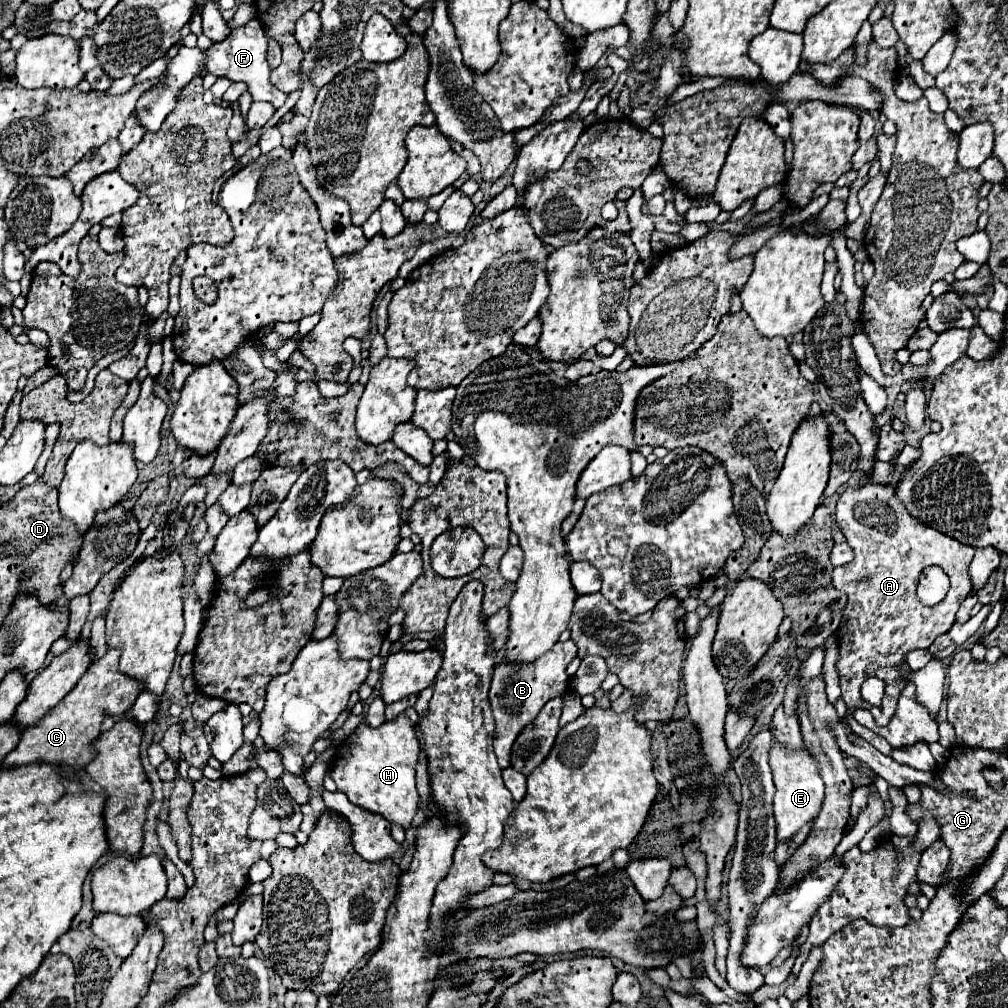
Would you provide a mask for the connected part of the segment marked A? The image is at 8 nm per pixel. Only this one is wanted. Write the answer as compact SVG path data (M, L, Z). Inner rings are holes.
M865 484L865 486L849 486L837 500L835 522L839 530L845 534L847 544L853 548L853 562L839 566L833 570L833 586L847 594L847 606L843 610L843 620L837 630L839 638L839 680L841 680L841 696L847 704L847 720L851 730L875 746L881 754L889 756L891 746L885 738L875 732L861 728L853 720L855 708L871 710L877 726L887 726L901 688L905 684L899 682L901 676L897 666L905 660L909 650L929 648L937 636L945 634L955 622L955 612L961 602L971 594L973 584L969 576L969 564L973 560L975 548L965 546L921 522L905 512L905 506L897 502L891 486ZM925 566L939 566L951 578L951 588L947 596L935 604L925 606L919 602L915 588L919 582L919 574ZM877 676L885 682L885 696L881 706L871 706L859 694L861 684L869 678Z

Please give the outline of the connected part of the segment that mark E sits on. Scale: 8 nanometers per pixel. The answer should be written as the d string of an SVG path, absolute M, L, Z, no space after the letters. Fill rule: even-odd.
M773 742L773 750L769 754L769 764L773 772L773 782L775 782L775 798L773 798L773 814L777 822L777 840L789 840L801 826L809 824L815 820L815 816L821 810L823 802L823 780L817 770L817 762L811 758L811 754L801 748L793 754L785 754L777 742Z

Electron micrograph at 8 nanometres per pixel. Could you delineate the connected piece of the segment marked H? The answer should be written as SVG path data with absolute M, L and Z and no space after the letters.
M399 714L395 720L381 724L379 728L369 728L359 724L357 730L345 740L335 758L331 778L337 784L349 802L381 814L391 824L399 824L405 830L411 826L411 820L417 810L417 788L415 788L415 766L419 760L419 742L415 736L415 726L405 714Z

